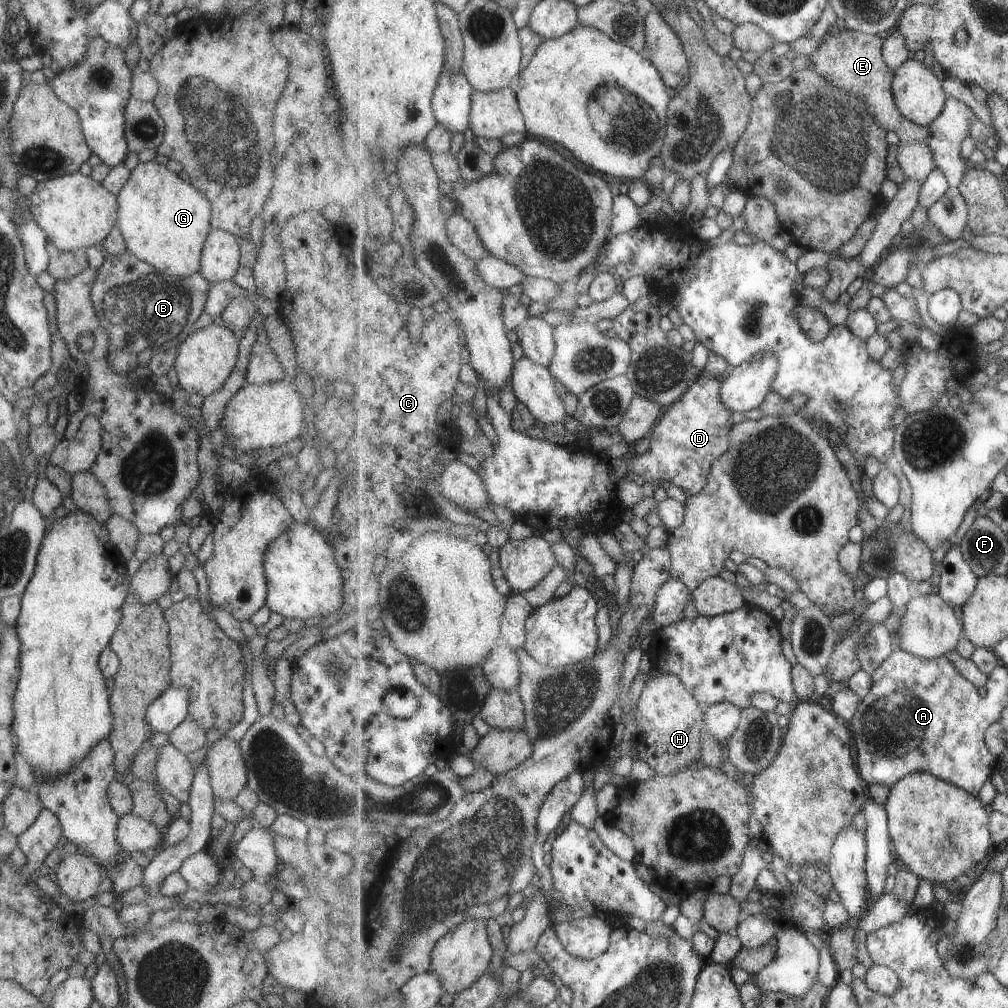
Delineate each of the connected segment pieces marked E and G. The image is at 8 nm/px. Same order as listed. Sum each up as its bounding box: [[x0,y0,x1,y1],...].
[[805,29,931,142],[115,161,211,278]]

